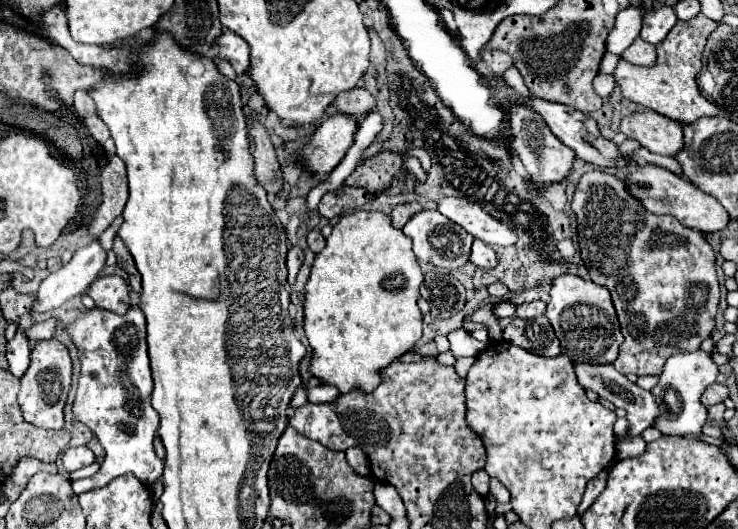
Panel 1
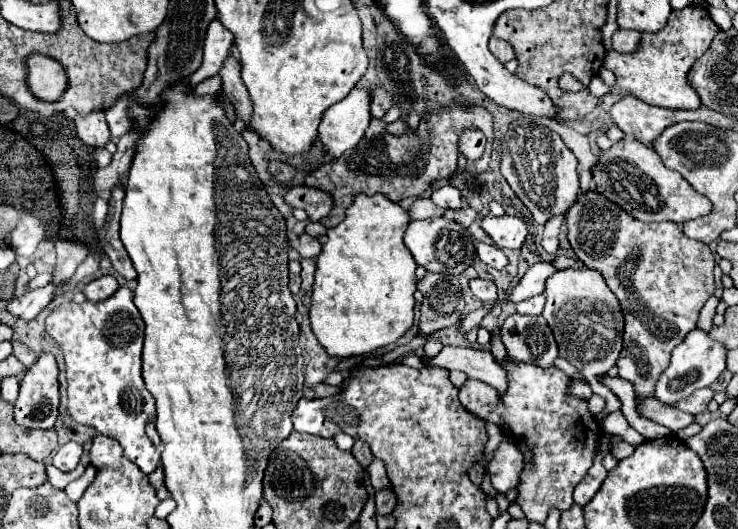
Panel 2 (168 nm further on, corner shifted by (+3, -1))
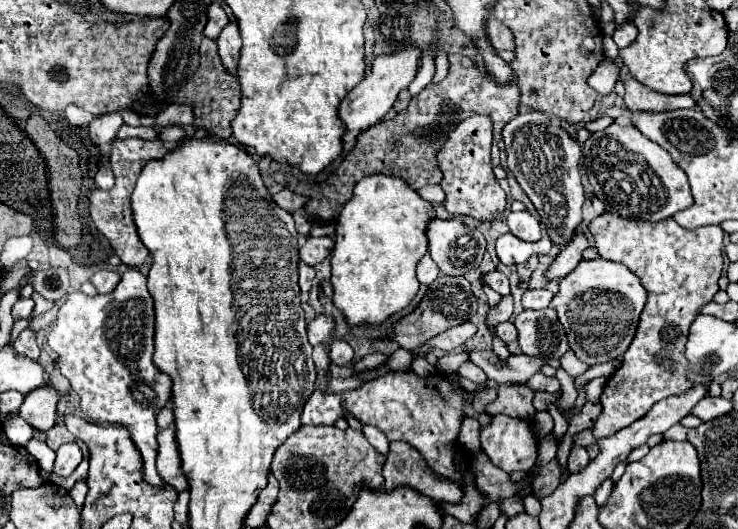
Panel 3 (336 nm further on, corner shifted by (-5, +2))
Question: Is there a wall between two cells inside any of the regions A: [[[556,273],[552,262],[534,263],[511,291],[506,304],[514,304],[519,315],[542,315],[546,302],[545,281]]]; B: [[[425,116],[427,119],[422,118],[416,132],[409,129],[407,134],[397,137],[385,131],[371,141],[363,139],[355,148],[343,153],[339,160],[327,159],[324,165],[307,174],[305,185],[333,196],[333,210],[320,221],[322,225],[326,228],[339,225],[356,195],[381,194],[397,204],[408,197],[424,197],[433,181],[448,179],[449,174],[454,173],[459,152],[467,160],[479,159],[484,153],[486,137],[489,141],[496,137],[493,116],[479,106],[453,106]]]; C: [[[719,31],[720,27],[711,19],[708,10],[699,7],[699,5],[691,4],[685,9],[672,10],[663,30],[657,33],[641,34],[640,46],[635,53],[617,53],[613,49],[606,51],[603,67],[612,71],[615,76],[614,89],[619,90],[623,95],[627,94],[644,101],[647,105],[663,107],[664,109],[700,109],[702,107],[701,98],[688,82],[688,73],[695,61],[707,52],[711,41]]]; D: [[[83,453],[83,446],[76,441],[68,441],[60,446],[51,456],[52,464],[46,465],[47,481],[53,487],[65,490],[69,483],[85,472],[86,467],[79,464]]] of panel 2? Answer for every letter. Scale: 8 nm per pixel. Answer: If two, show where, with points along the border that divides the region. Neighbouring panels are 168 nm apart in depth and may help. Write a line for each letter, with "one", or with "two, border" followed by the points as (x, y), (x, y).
A: two, border (543, 294), (533, 295), (515, 305)
B: two, border (486, 136), (477, 129), (466, 129), (458, 140), (458, 149), (460, 151)
C: one
D: two, border (51, 464), (54, 464), (63, 471), (71, 470), (80, 464)

